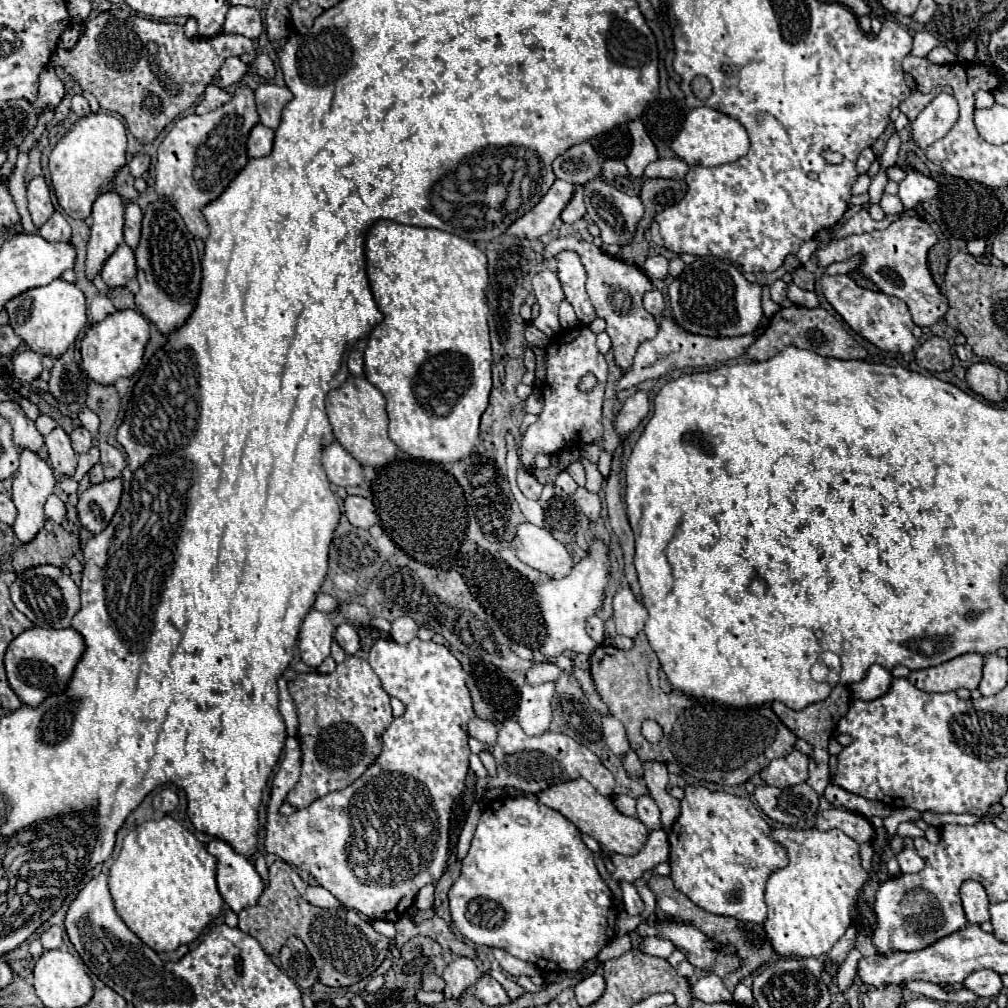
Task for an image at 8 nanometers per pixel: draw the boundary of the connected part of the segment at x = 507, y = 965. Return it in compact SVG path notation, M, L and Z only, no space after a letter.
M493 949L493 955L495 955L497 963L501 965L501 969L507 971L507 973L511 973L511 975L515 975L515 977L521 977L521 975L533 977L533 975L539 973L539 969L537 969L533 963L523 961L523 959L517 959L517 957L509 955L509 953L503 951L503 949Z

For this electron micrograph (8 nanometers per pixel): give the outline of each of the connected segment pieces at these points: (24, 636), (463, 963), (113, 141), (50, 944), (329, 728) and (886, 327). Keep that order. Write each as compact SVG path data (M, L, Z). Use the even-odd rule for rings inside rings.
M43 627L25 629L7 647L7 653L5 653L7 681L23 703L35 707L45 697L53 693L61 693L67 687L81 653L83 653L83 637L71 627L69 629L43 629Z
M457 957L455 961L451 961L447 967L445 967L445 973L443 973L443 979L445 979L445 997L453 999L453 997L459 997L467 987L475 985L477 979L481 977L481 971L479 967L475 965L473 959L467 959L467 957Z
M103 111L81 117L75 121L73 129L59 139L49 155L49 173L57 201L69 217L85 219L91 215L97 195L113 187L113 175L127 163L125 149L127 137L123 123L115 115Z
M51 927L41 935L41 943L45 949L61 949L63 947L63 929Z
M347 657L347 661L339 663L329 675L299 673L297 679L289 683L289 693L299 715L297 741L303 753L303 769L285 801L295 809L302 809L331 791L351 785L363 775L381 753L379 737L393 721L393 713L379 677L361 657ZM351 727L355 727L361 737L351 737Z
M823 275L819 283L825 299L851 325L851 329L857 331L867 341L871 341L873 345L877 345L879 349L893 351L893 353L909 353L917 347L917 339L911 333L911 327L913 327L911 313L901 299L889 297L881 291L863 289L849 275Z

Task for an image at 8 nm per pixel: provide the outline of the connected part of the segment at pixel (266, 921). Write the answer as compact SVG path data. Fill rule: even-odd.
M277 859L269 867L269 883L263 889L255 907L239 913L239 929L255 937L261 947L271 955L279 953L281 945L291 937L299 937L311 957L315 959L319 981L327 987L347 987L369 977L385 959L389 951L389 939L379 935L367 919L349 909L321 909L304 899L307 883L296 869Z

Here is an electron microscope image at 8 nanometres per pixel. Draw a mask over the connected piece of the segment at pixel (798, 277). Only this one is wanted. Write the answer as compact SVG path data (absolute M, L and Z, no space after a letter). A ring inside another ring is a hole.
M797 269L797 271L793 273L793 283L795 283L797 287L805 289L805 291L813 291L815 279L813 279L813 275L811 275L809 271L805 271L805 269Z

